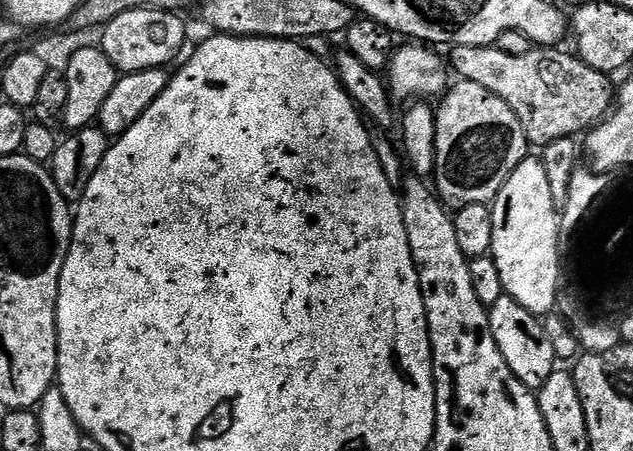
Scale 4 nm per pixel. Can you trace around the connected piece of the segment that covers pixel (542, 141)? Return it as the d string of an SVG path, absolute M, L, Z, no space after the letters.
M457 46L451 47L451 59L449 55L450 68L460 74L462 80L472 80L495 93L497 97L505 100L506 104L517 115L521 121L522 128L525 129L528 144L542 149L561 137L574 138L587 130L590 130L596 124L600 123L609 115L617 101L617 89L612 85L612 79L606 72L593 69L592 66L584 62L572 52L565 53L557 47L540 48L533 47L529 53L515 56L505 53L498 46Z

